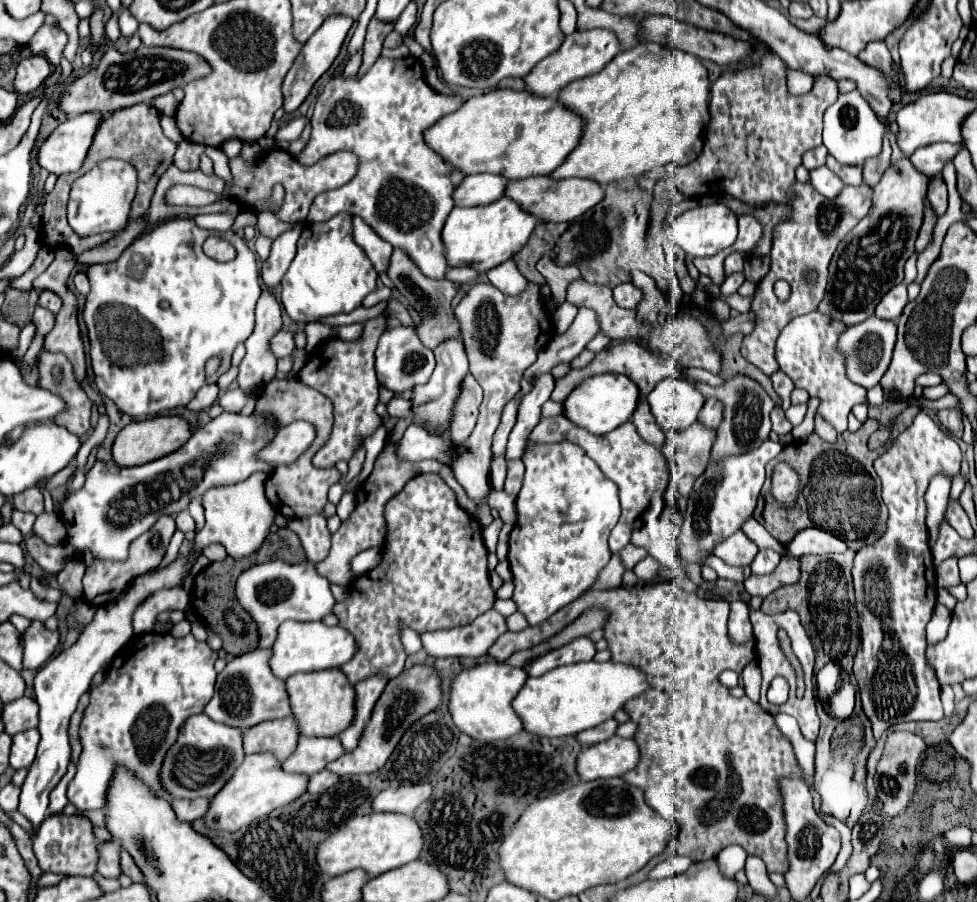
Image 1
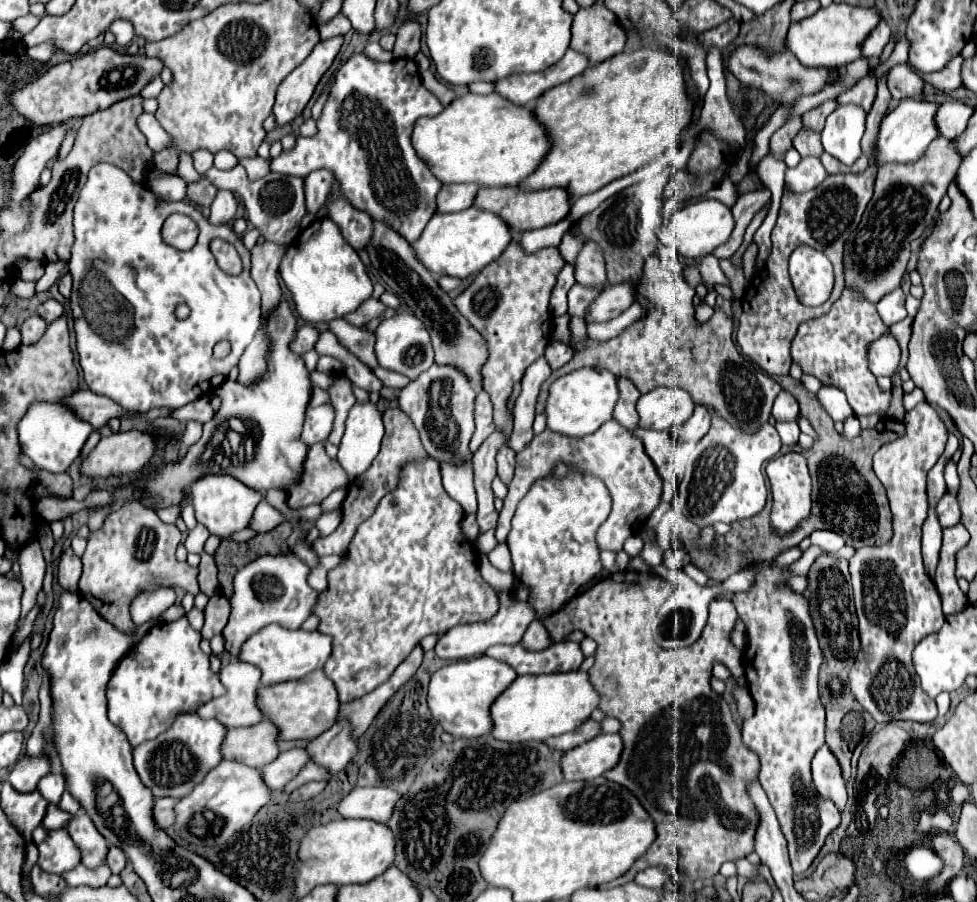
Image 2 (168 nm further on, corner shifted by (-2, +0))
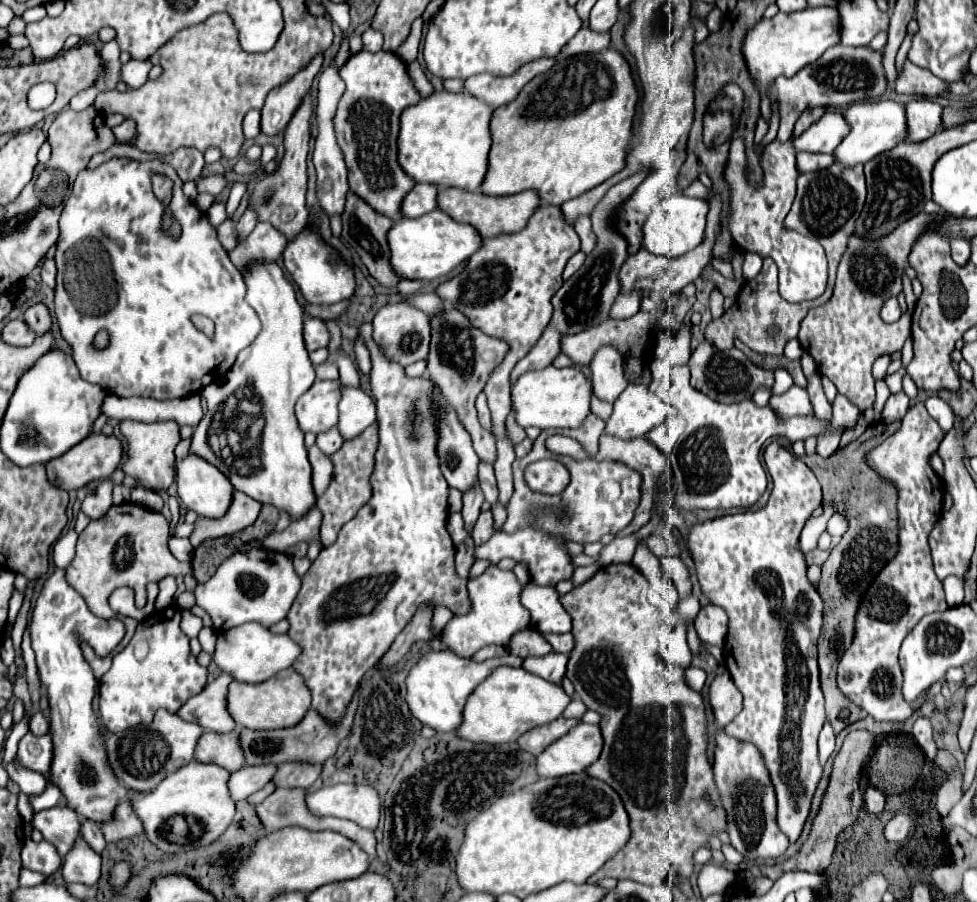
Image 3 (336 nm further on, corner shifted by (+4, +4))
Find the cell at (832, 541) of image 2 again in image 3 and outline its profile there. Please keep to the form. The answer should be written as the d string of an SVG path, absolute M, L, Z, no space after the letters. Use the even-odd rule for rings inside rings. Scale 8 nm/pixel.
M839 512L833 514L831 520L829 520L829 524L827 524L827 532L829 532L831 536L835 536L835 538L843 536L847 528L849 528L849 520L847 520L847 516L843 516L843 514L839 514Z

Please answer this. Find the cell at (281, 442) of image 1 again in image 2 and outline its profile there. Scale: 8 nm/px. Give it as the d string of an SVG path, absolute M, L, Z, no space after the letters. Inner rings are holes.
M331 404L309 408L305 412L301 442L311 446L315 442L327 440L327 436L331 432L331 426L333 426L333 418L335 418L335 414L333 414L333 406Z

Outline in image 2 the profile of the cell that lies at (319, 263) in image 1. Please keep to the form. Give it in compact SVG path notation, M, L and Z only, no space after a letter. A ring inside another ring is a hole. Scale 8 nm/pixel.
M327 218L309 224L297 236L295 244L287 248L279 264L279 276L291 292L299 318L309 324L343 318L373 294L373 284L359 254L343 240L339 228L335 228Z

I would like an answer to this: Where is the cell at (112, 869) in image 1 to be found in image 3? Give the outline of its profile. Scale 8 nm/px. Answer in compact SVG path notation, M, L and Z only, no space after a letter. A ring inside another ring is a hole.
M59 804L57 808L33 814L31 828L39 830L43 838L51 842L61 856L65 856L81 832L81 822L71 808Z

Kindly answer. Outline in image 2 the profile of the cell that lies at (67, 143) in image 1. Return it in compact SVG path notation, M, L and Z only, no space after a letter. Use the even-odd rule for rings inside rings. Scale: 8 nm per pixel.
M69 124L55 126L51 130L45 130L35 140L31 140L23 152L23 156L15 162L13 168L13 190L11 190L11 202L21 202L27 194L31 194L39 182L41 172L49 166L51 160L57 158L59 148L67 136Z

